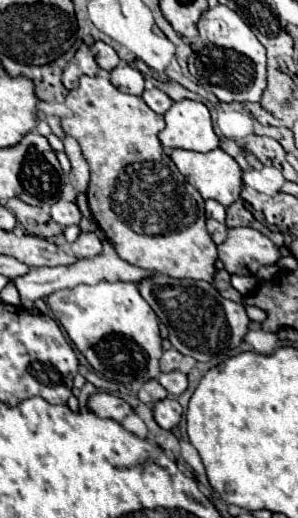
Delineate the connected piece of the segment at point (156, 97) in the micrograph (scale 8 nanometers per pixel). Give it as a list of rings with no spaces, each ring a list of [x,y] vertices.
[[[152,88],[152,90],[144,90],[142,94],[144,102],[156,112],[156,114],[164,114],[170,106],[172,106],[172,100],[158,88]]]

